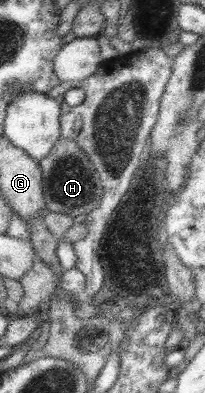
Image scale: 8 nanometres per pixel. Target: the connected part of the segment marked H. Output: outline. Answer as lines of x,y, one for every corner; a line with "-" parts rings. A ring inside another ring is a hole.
60,138
51,148
51,152
37,162
41,171
41,185
43,185
43,199
49,212
65,213
81,223
82,217
99,206
103,191
101,191
99,177
87,155
77,148
75,142

